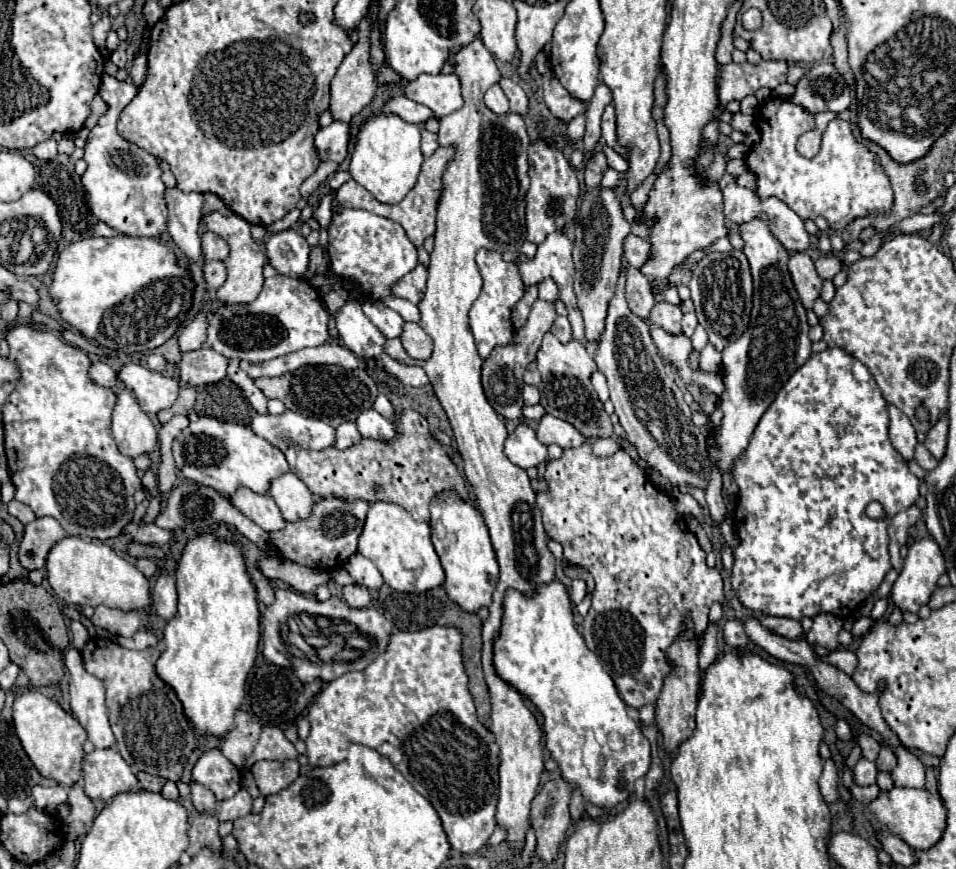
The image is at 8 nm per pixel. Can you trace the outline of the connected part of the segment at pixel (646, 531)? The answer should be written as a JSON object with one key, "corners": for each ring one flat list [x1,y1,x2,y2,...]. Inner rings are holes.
{"corners":[[584,444,582,448,564,450,558,460,550,460,544,478,550,488,538,494,536,500,542,510,544,528,548,536,562,544,564,562,588,568,596,582,592,606,582,624,584,640,628,706,640,710,646,704,656,704,664,678,672,672,668,648,684,632,686,618,692,618,694,634,700,636,706,630,710,606,724,602,722,576,718,568,706,566,706,554,688,530,684,516,676,512,674,500,656,488,628,454,598,458,592,454,592,444]]}

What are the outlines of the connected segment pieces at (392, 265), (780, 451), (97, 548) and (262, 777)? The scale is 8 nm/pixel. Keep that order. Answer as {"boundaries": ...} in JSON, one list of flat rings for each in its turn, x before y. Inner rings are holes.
{"boundaries":[[[334,200,332,204,334,216,328,226,328,254,332,262,332,270,336,276,354,282,360,286,362,294,372,300,380,300,390,294,390,286,416,268,418,254,416,246,408,240,404,228,398,222,392,222,388,218,376,216,366,210,338,210,338,204]],[[828,348,820,354,812,354,810,360,782,386,782,390,774,398,772,406,766,410,766,414,758,422,758,426,754,430,754,436,750,440,750,446,740,456,740,460,736,462,736,468,732,472,732,476,734,476,736,484,740,486,738,504,736,504,736,510,734,510,734,516,732,516,734,528,736,528,738,538,740,538,740,546,734,550,734,568,732,568,732,574,730,574,732,588,734,588,738,600,742,602,744,608,748,608,752,612,758,612,758,614,792,618,792,620,802,620,806,616,814,618,820,612,828,612,828,614,844,618,846,614,856,610,880,586,886,572,892,568,890,554,888,554,888,534,886,534,888,522,868,518,866,516,866,506,872,500,878,500,884,506,886,516,894,516,900,510,910,508,920,496,918,494,918,486,920,486,918,478,906,468,904,458,890,444,886,400,884,400,880,388,876,386,868,368,840,348]],[[64,536,50,548,46,572,52,590,66,604,102,604,118,610,146,610,150,604,150,584,142,572,102,542,86,542,78,536]],[[260,760,250,770,256,778,256,784,258,784,262,796,270,796,270,794,276,794,282,788,290,786,298,778,300,766,296,760,286,760,286,762]]]}

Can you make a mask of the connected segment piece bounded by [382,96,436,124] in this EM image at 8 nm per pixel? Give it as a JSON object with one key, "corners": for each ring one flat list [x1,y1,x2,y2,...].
{"corners":[[396,96,392,100,388,100,382,106,382,112,398,112,398,116,402,116,402,120,412,122,412,124,424,124,430,118,436,118,434,112,406,96]]}

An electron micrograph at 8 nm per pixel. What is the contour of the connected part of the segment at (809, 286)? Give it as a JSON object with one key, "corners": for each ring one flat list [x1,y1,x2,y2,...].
{"corners":[[794,252,788,260,788,270,794,282,794,288,804,304,806,310,812,308,814,300,820,296,820,288,822,288,822,278,818,276,814,262,808,254,804,252]]}

